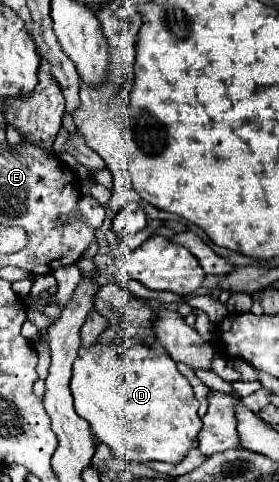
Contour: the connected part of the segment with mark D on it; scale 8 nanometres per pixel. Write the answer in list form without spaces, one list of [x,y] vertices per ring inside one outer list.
[[[144,344],[132,346],[90,346],[78,352],[74,360],[70,390],[74,396],[76,412],[86,418],[94,436],[106,444],[124,462],[170,462],[180,464],[182,458],[194,446],[198,432],[202,430],[202,420],[198,416],[198,398],[190,382],[178,372],[174,360],[166,352],[156,352]]]

